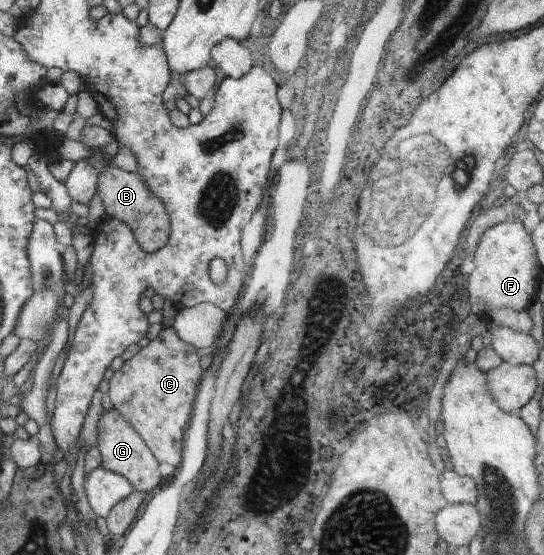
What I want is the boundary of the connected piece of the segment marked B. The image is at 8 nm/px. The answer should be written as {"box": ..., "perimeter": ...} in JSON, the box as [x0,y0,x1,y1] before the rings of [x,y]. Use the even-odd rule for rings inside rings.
{"box":[97,161,171,253],"perimeter":[[[109,161],[105,164],[105,169],[102,169],[97,191],[102,199],[106,216],[125,222],[143,251],[153,253],[167,244],[171,235],[169,214],[163,202],[147,189],[145,181],[137,172],[127,173]]]}

